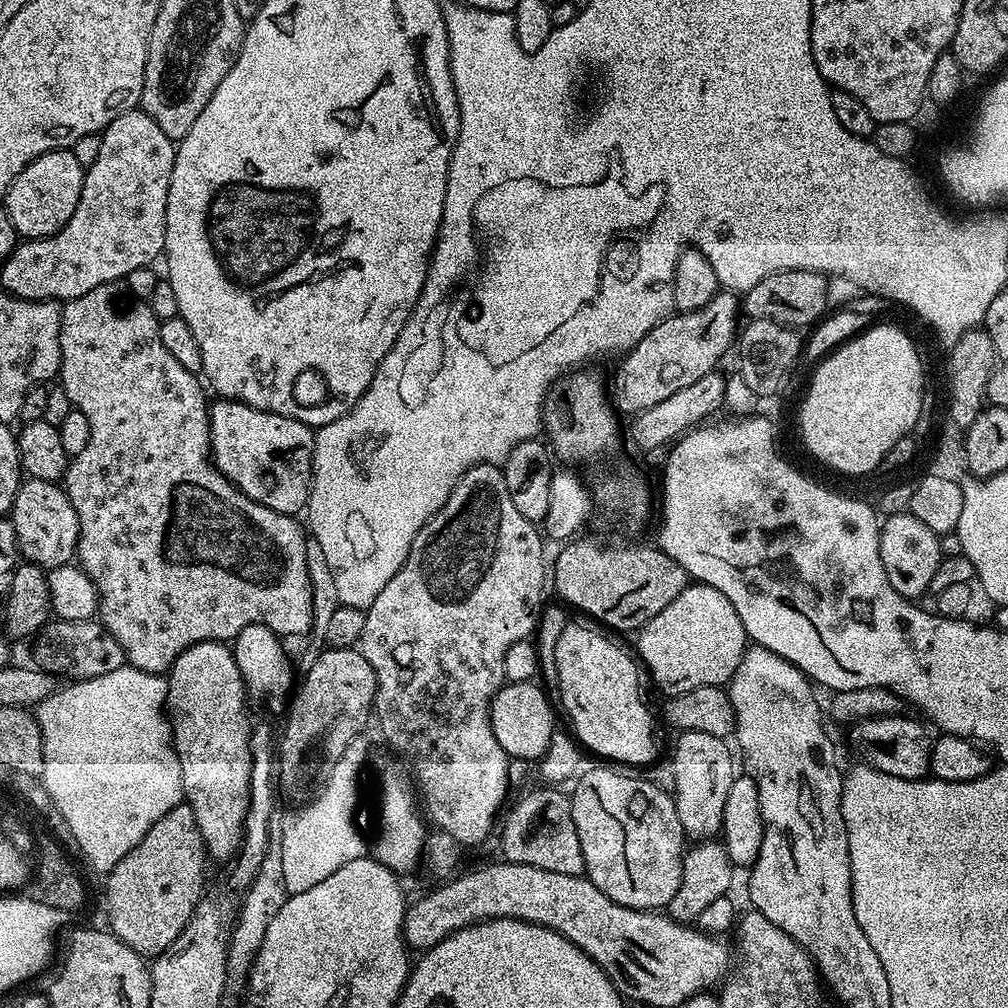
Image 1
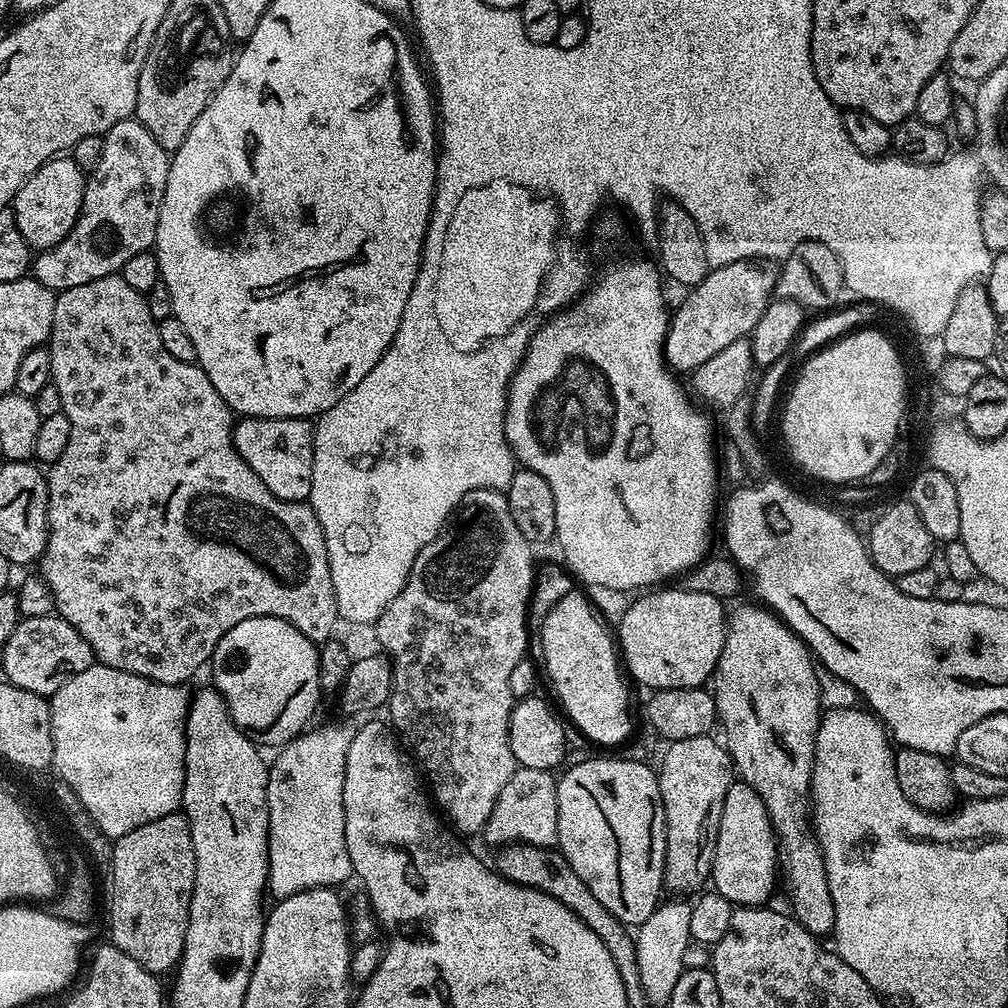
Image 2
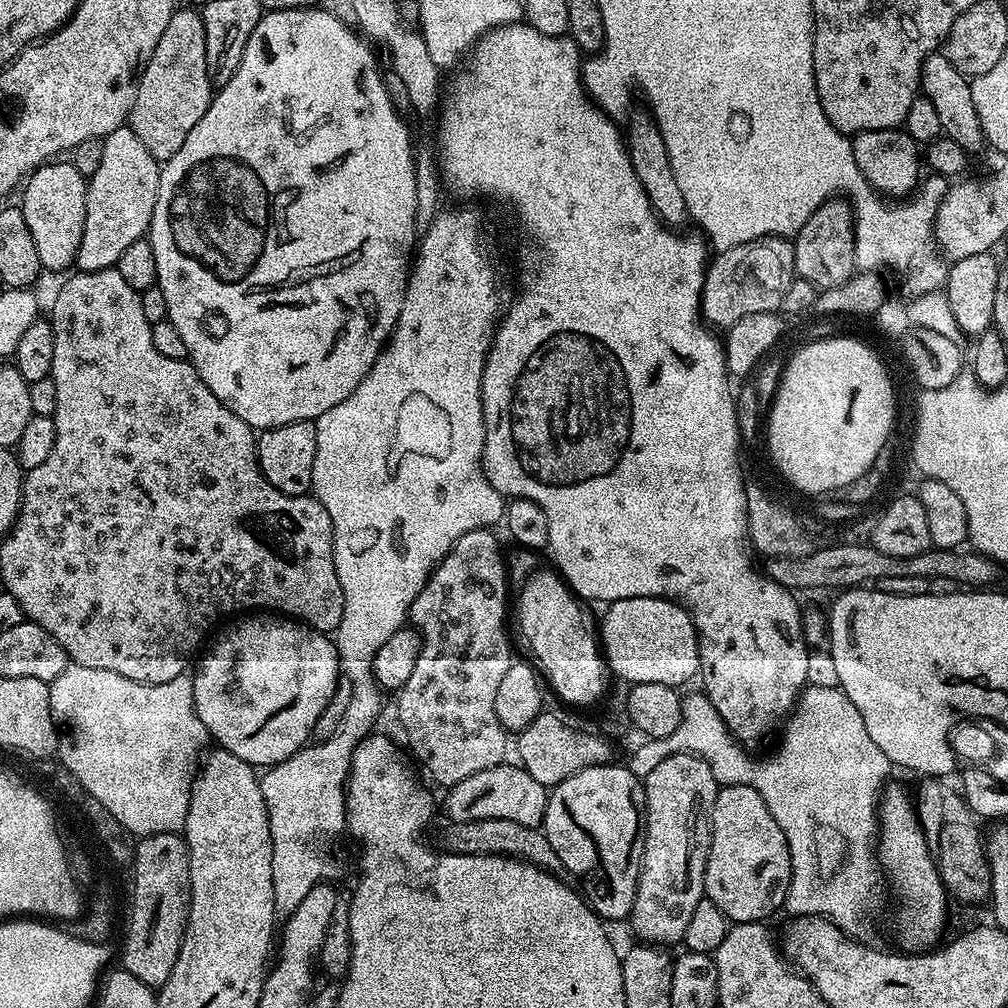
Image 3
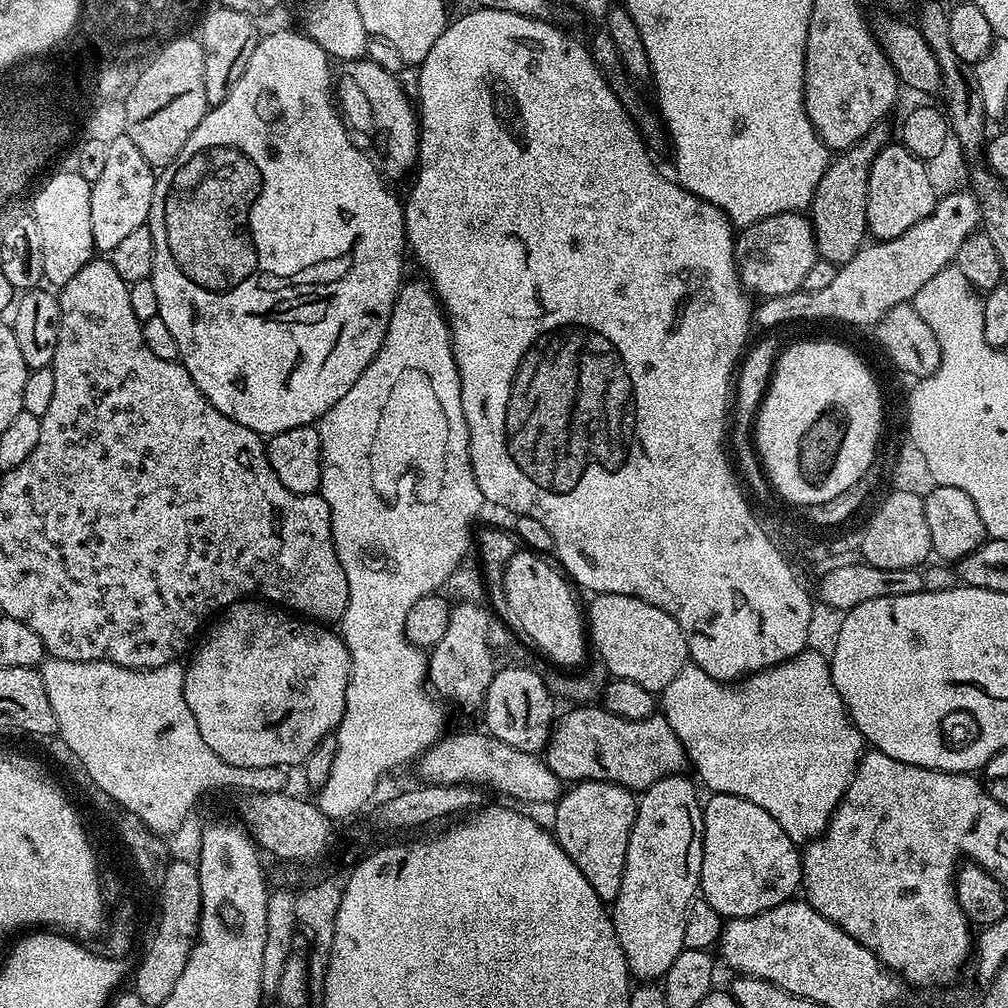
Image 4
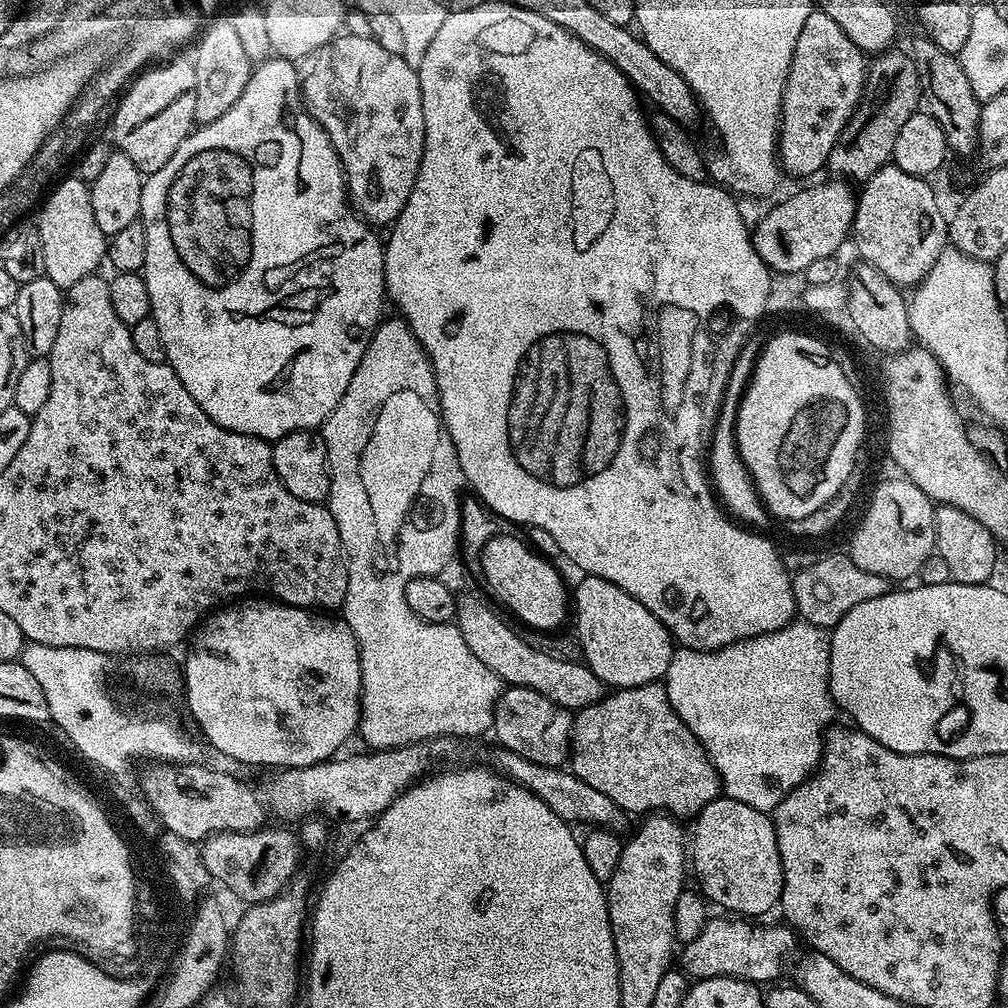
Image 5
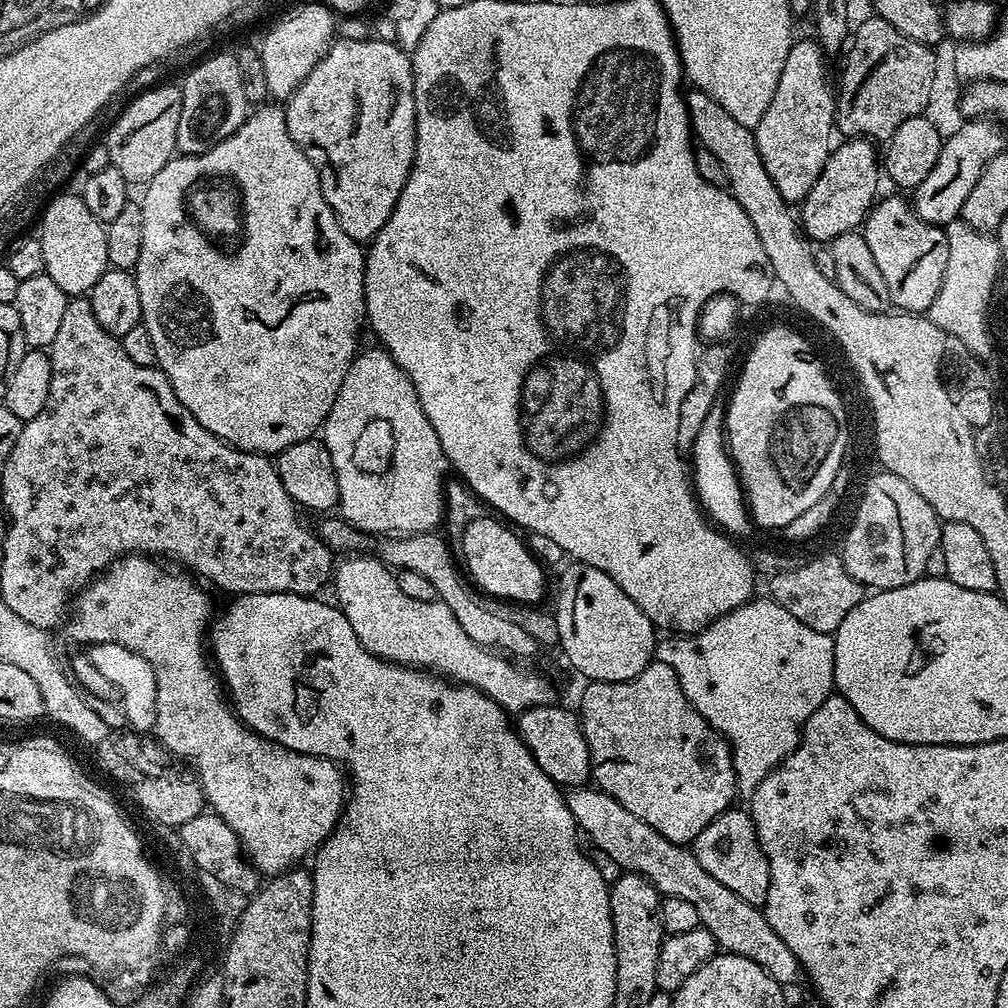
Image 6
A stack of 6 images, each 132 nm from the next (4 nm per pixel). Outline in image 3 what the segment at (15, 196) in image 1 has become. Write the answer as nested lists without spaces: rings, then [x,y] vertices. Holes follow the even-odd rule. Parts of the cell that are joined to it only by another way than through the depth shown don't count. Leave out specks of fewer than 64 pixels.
[[[45,162],[27,177],[24,188],[24,204],[19,210],[26,218],[30,238],[38,250],[41,269],[60,272],[72,268],[76,260],[78,246],[82,242],[82,226],[86,222],[86,178],[74,170],[70,162]]]

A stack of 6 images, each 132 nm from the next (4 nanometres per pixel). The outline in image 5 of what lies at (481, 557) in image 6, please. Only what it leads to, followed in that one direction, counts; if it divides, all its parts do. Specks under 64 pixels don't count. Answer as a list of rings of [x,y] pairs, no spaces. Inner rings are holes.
[[[498,534],[494,538],[490,538],[490,542],[486,542],[486,546],[482,550],[482,570],[484,571],[483,583],[488,583],[488,588],[521,620],[524,624],[529,624],[529,629],[551,633],[564,620],[564,615],[570,612],[570,596],[566,591],[564,593],[564,584],[560,581],[560,576],[551,568],[549,561],[545,557],[537,554],[527,543],[524,544],[516,536],[504,536]]]

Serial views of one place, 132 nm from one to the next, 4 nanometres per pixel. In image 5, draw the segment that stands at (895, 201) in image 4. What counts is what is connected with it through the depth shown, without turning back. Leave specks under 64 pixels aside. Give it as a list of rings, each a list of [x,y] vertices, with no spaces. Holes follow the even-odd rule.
[[[896,164],[884,165],[859,189],[856,221],[851,235],[856,236],[859,259],[876,267],[897,286],[919,285],[930,274],[938,254],[949,247],[948,224],[941,217],[935,201],[935,190],[925,177],[906,174]]]

